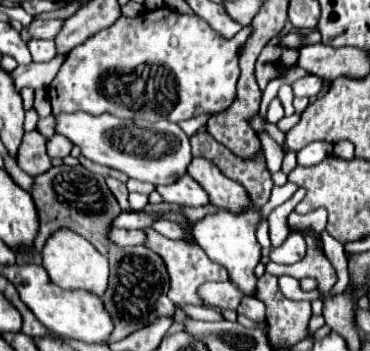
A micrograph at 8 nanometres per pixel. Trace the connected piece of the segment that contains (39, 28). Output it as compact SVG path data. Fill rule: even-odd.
M35 20L27 30L21 32L23 40L27 42L29 36L41 36L41 38L55 38L61 30L65 20Z

